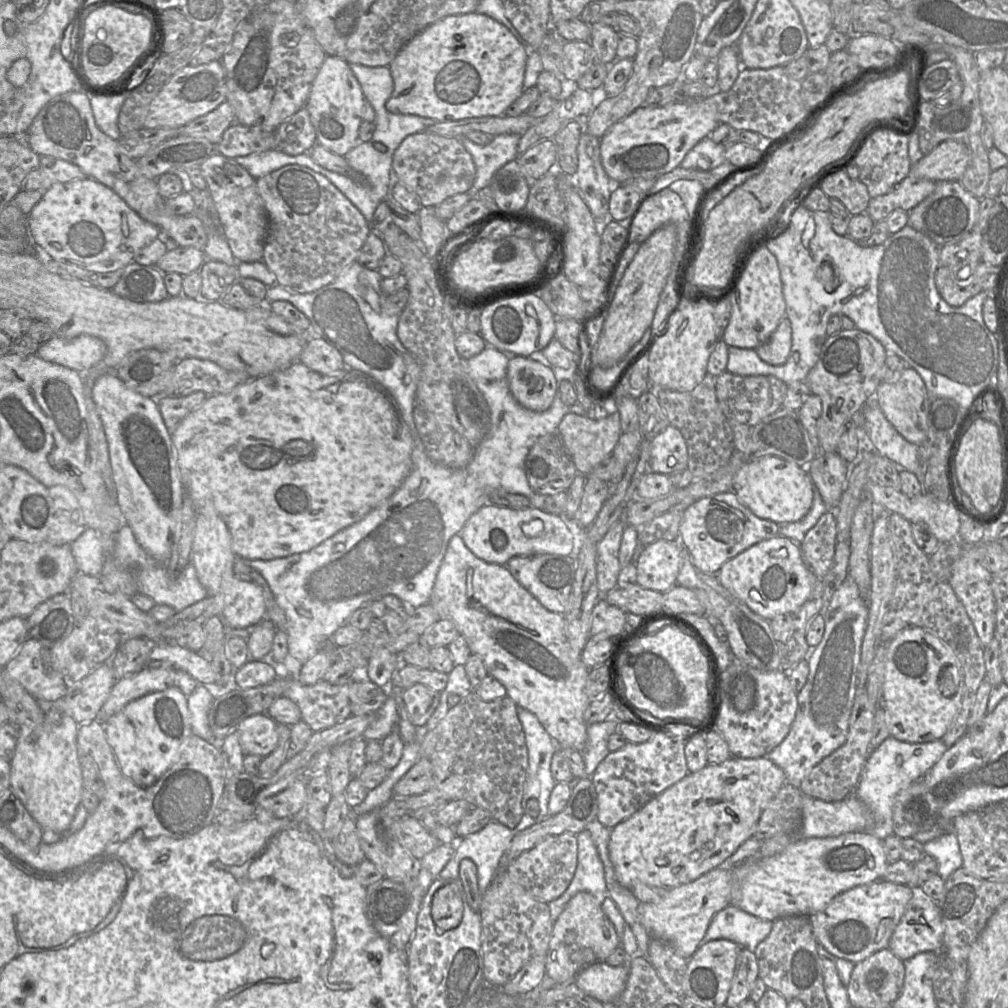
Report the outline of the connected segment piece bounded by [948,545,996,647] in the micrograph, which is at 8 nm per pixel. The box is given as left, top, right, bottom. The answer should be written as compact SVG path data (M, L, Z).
M963 545L960 557L952 566L948 584L964 606L982 645L986 647L995 636L996 606L992 592L992 574L978 562L976 547Z

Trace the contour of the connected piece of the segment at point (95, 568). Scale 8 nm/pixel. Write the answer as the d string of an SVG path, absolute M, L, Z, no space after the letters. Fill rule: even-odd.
M86 528L70 547L78 572L99 578L105 560L102 535L93 528Z

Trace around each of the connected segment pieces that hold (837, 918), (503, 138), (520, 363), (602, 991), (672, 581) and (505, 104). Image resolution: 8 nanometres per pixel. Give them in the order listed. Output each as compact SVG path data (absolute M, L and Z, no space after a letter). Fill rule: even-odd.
M882 879L855 886L838 894L824 910L810 916L813 933L818 943L831 954L856 964L876 951L888 948L893 931L900 922L913 895L914 890L909 885L896 884Z
M501 134L494 136L488 145L480 146L468 140L465 137L452 137L459 138L465 149L472 156L475 168L476 177L473 186L466 192L471 199L474 199L477 193L490 185L493 175L510 161L516 160L518 155L517 146L521 135L517 134Z
M510 355L507 381L517 402L535 412L548 410L558 390L552 369L529 357Z
M632 958L620 966L611 966L604 961L594 962L582 969L574 983L587 995L601 1001L617 999L626 987Z
M658 540L646 545L635 566L637 584L664 593L677 585L683 563L683 545L679 541Z
M472 12L444 17L416 34L388 66L394 89L385 107L394 114L414 114L439 122L503 115L524 91L529 51L505 25L488 15Z

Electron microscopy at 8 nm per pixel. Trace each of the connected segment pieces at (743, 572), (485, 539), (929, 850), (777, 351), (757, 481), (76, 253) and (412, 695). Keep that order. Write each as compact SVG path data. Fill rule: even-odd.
M778 535L762 540L725 562L717 573L723 587L766 620L797 611L809 598L814 576L806 566L800 542Z
M498 505L482 506L467 520L459 535L475 556L487 563L499 565L506 565L515 556L568 556L574 547L573 535L559 515L532 506L525 509L510 509Z
M952 822L950 831L946 831L923 845L926 855L937 861L938 875L943 880L946 880L951 873L962 867L963 859L957 837L952 830Z
M784 317L770 338L756 348L756 352L764 362L771 365L780 365L788 359L791 344L791 322L787 317Z
M763 456L743 464L733 479L733 492L754 515L777 524L801 520L813 501L812 479L805 468L779 456Z
M90 177L55 183L45 190L41 200L27 215L27 226L33 244L41 246L52 259L72 261L99 272L123 269L134 261L136 252L150 244L160 232L157 225L141 218L111 188Z
M421 683L403 690L402 697L409 719L415 726L425 725L440 702L440 693Z

